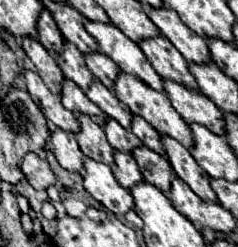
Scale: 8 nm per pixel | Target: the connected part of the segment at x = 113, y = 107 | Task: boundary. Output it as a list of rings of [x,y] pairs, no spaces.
[[[94,80],[92,82],[92,86],[86,92],[86,96],[102,112],[106,112],[110,118],[120,120],[120,124],[124,124],[124,128],[130,128],[130,124],[132,124],[132,112],[128,112],[128,108],[124,108],[124,104],[120,104],[120,100],[116,100],[114,92],[110,92],[104,84],[100,84],[100,80]]]

